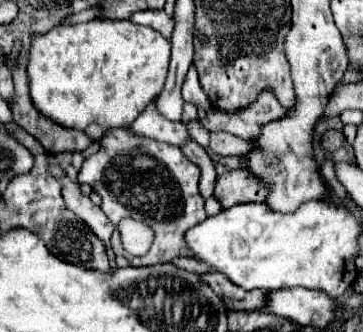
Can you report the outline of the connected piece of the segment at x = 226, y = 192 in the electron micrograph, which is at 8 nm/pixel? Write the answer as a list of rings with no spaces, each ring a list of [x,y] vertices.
[[[236,169],[216,179],[214,197],[220,201],[222,209],[228,209],[238,203],[262,203],[266,199],[266,189],[264,183],[256,181],[246,169]]]

